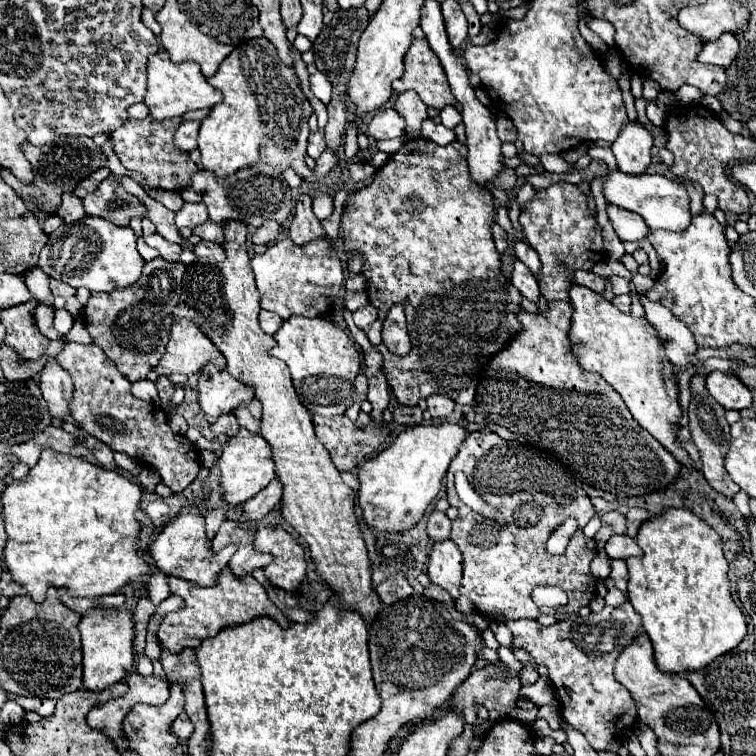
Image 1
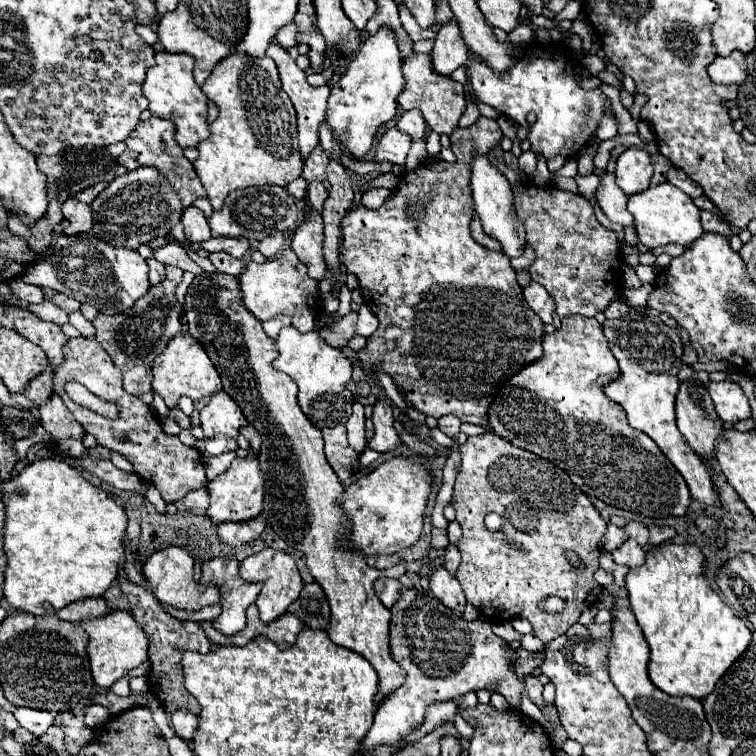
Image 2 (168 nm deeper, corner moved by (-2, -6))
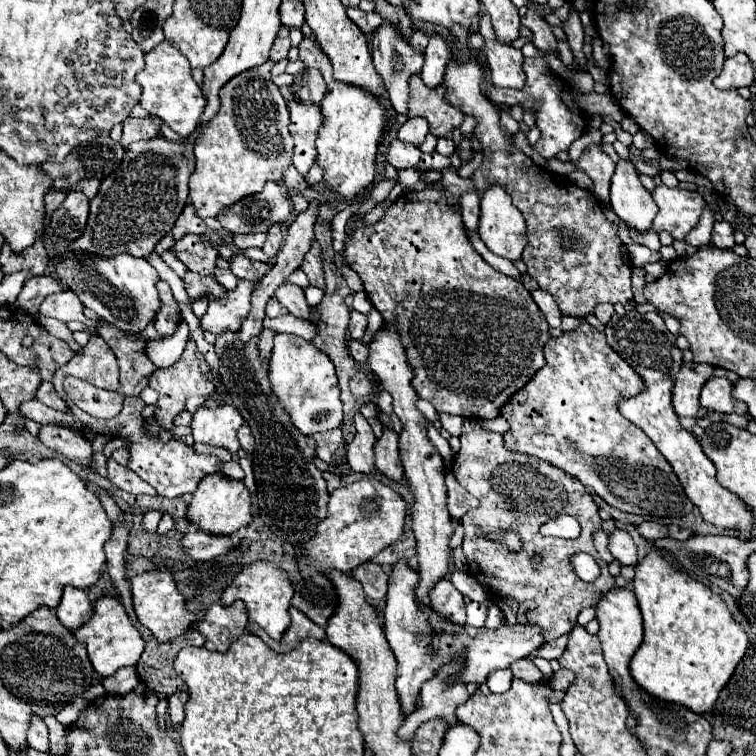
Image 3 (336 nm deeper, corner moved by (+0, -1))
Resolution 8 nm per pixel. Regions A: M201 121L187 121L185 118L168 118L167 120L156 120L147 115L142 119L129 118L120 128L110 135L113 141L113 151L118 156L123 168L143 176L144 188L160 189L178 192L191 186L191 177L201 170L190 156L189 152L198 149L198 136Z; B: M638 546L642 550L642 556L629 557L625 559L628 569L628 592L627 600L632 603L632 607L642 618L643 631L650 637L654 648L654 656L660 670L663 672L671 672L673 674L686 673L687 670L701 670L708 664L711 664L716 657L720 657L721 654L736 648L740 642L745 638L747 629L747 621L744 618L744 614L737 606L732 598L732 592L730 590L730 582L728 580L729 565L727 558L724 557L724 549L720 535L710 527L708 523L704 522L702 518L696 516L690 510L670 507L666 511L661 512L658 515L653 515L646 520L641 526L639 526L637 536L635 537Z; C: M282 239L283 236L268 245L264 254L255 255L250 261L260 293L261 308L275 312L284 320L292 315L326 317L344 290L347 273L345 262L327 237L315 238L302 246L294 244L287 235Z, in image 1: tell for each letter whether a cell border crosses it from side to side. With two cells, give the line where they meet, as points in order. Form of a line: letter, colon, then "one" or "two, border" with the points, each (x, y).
A: two, border (185, 119), (176, 128), (172, 140), (176, 146), (187, 153)
B: one
C: one

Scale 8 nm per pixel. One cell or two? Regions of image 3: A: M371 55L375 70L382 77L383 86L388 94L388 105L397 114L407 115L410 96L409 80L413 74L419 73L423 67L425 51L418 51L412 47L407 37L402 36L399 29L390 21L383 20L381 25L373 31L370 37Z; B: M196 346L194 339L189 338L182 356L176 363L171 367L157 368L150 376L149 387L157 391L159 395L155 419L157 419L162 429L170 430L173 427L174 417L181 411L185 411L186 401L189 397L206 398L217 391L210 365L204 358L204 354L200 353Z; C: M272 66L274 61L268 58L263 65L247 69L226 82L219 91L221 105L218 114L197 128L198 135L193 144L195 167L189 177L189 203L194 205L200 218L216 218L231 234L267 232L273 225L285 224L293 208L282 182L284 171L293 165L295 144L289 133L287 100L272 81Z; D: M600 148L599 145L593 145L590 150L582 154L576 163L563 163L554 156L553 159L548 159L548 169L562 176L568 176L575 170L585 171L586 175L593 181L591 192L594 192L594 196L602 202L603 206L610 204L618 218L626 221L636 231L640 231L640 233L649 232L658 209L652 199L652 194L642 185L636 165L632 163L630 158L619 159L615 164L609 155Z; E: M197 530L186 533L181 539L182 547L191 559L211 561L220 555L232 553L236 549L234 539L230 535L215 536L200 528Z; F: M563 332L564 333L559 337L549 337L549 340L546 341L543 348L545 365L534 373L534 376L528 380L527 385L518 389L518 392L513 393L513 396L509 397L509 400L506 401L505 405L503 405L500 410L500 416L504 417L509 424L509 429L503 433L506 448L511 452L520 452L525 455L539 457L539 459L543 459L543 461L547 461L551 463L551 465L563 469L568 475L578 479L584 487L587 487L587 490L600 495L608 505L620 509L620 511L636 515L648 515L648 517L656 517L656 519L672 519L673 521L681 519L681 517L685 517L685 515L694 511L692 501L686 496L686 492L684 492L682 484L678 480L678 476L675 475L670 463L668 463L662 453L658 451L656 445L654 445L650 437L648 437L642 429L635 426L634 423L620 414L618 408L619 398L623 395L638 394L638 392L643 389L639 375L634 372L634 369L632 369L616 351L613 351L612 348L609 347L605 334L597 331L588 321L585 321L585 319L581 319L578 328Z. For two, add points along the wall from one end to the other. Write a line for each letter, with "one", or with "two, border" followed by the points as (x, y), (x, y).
A: one
B: one
C: two, border (281, 183), (268, 181), (257, 192), (229, 204), (214, 217)
D: two, border (615, 164), (614, 171), (610, 177), (609, 203)
E: one
F: one

